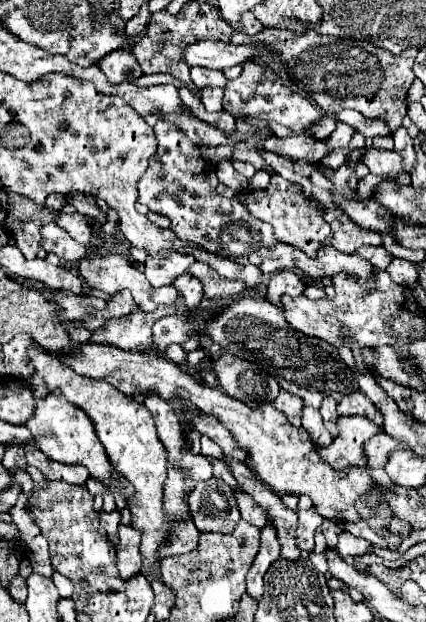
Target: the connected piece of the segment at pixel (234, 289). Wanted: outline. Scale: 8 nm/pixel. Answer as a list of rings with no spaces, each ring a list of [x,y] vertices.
[[[196,262],[188,274],[198,276],[204,284],[204,296],[206,298],[236,298],[240,296],[248,286],[238,280],[228,280],[218,276],[214,268],[210,268],[206,262]]]

